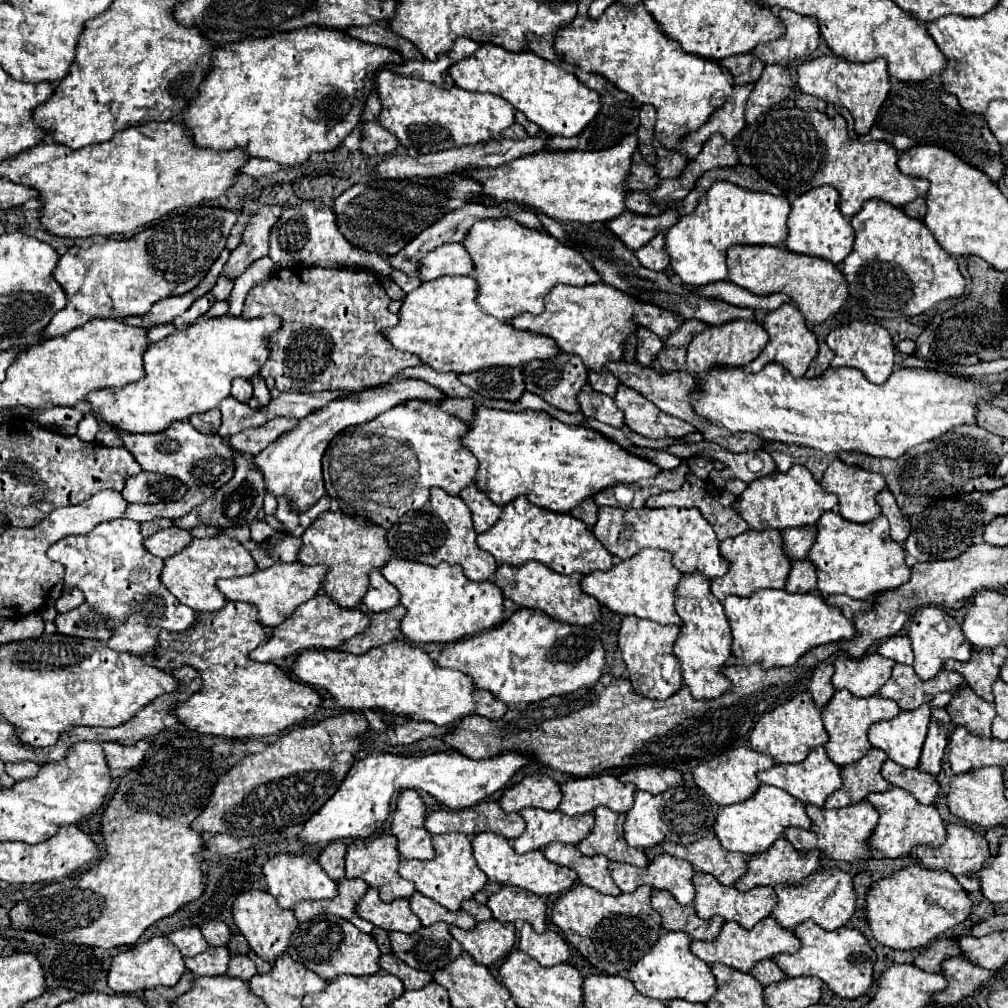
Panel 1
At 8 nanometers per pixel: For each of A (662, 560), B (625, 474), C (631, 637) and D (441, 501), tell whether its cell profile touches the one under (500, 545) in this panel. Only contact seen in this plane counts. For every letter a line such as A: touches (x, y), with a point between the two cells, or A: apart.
A: touches (598, 570)
B: touches (535, 504)
C: apart
D: touches (485, 550)

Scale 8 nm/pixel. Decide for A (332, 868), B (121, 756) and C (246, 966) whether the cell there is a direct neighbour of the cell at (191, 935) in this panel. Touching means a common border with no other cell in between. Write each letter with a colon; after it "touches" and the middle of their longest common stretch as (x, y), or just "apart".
A: apart
B: apart
C: apart

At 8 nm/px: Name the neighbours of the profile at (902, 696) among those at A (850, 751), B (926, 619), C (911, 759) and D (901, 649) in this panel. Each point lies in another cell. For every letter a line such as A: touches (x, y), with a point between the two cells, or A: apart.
A: touches (891, 699)
B: touches (922, 678)
C: touches (915, 708)
D: touches (903, 664)

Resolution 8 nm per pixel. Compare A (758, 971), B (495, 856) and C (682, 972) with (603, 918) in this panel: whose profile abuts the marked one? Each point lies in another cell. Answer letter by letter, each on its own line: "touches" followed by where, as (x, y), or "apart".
A: apart
B: touches (567, 890)
C: touches (646, 951)

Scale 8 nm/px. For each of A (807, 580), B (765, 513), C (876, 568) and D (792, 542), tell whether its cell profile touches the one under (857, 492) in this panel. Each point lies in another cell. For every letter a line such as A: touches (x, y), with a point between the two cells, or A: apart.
A: apart
B: touches (829, 492)
C: touches (855, 522)
D: apart

